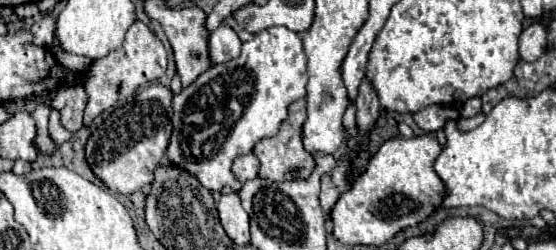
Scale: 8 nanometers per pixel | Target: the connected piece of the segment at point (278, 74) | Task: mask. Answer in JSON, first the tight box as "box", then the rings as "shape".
{"box":[166,26,307,192],"shape":[[[284,26],[258,32],[250,42],[242,44],[238,58],[226,64],[214,64],[172,98],[174,132],[166,152],[168,164],[194,174],[210,192],[222,190],[224,186],[238,192],[240,182],[232,174],[234,158],[252,152],[254,144],[262,138],[278,134],[288,106],[306,96],[307,82],[307,57],[300,34]]]}

